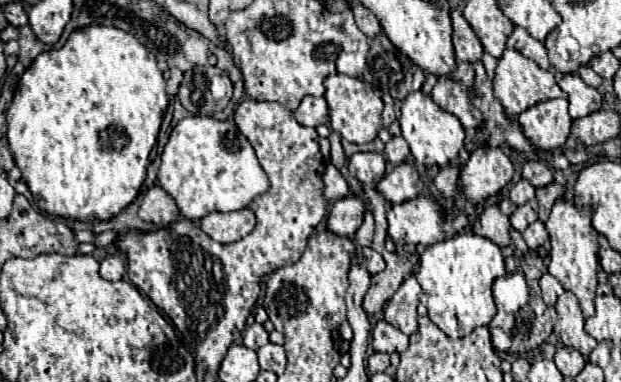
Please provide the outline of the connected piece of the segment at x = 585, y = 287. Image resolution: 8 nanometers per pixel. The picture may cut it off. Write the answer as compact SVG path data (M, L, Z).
M558 199L552 207L552 213L546 221L546 229L550 233L550 265L548 273L560 281L560 285L574 293L584 317L592 317L595 313L594 298L598 285L598 233L590 225L590 209L574 207L572 203Z

